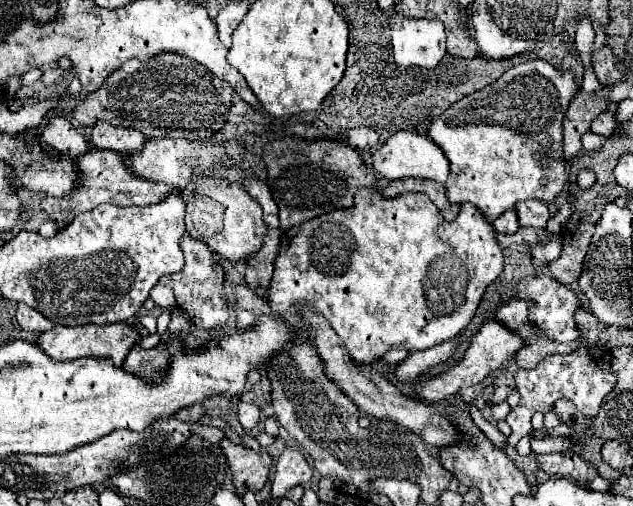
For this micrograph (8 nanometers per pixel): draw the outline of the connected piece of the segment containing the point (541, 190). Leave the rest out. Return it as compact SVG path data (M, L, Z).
M539 61L531 65L531 99L523 99L523 95L517 95L515 103L515 117L471 117L471 115L485 115L481 111L481 99L485 95L475 95L477 91L471 91L467 97L457 101L457 105L449 105L441 117L435 117L435 125L431 125L429 137L447 153L447 159L451 161L451 177L447 179L447 199L451 203L473 203L487 223L493 223L501 213L515 207L519 201L527 199L539 199L545 203L551 203L557 199L557 195L563 191L567 183L565 173L565 157L563 157L563 115L571 103L571 99L577 93L577 85L573 81L573 75L569 71L555 69L553 65L547 65L547 61Z

